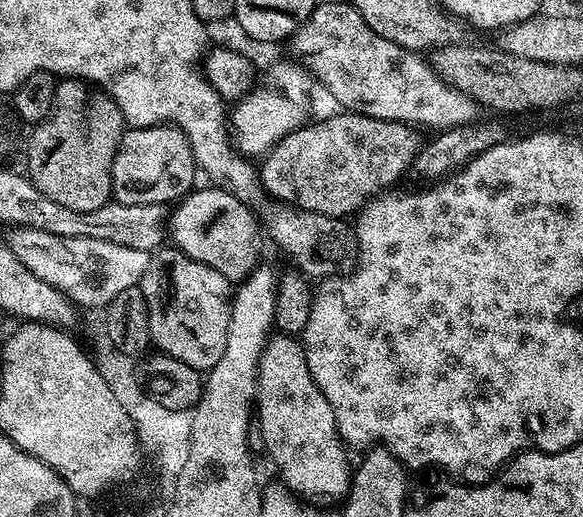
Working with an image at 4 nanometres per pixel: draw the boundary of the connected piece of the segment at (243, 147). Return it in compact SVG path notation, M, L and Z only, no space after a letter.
M282 58L266 68L258 77L255 87L248 89L229 112L229 134L235 150L244 157L257 158L268 151L285 136L306 125L309 116L309 92L313 76L302 63Z

